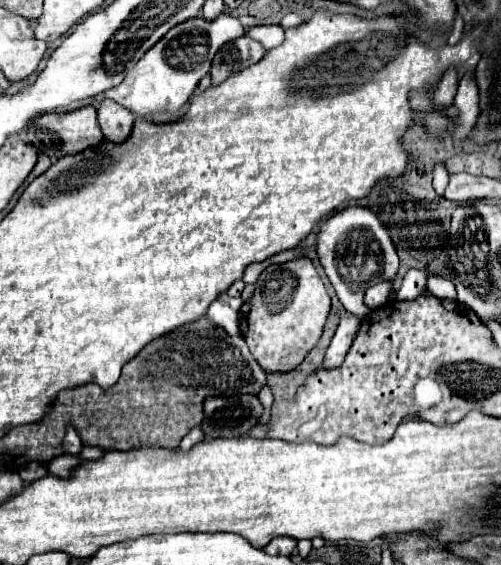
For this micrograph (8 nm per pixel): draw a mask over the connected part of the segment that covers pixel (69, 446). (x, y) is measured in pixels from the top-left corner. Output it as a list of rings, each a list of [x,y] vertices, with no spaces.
[[[69,427],[69,429],[67,429],[67,435],[65,435],[65,453],[77,455],[81,449],[83,449],[83,445],[81,445],[79,435],[73,431],[73,427]]]

